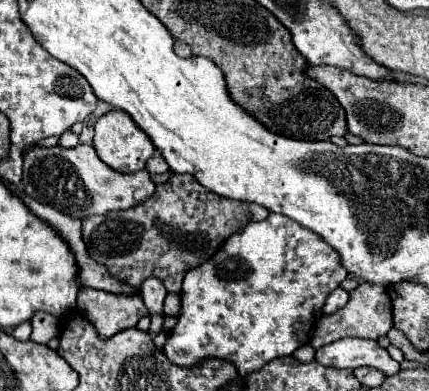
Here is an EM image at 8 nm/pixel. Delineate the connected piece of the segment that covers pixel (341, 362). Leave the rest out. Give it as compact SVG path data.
M340 339L316 351L316 359L322 365L338 367L338 369L356 369L356 367L376 367L384 375L392 375L400 371L400 363L396 363L386 349L382 349L376 341L366 339Z

